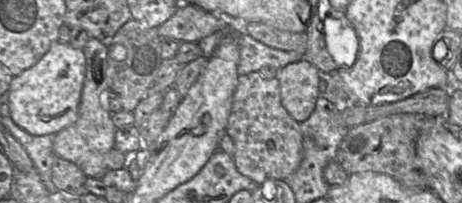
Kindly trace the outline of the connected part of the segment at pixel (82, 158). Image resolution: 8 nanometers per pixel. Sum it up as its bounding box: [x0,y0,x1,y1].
[53,37,117,179]

